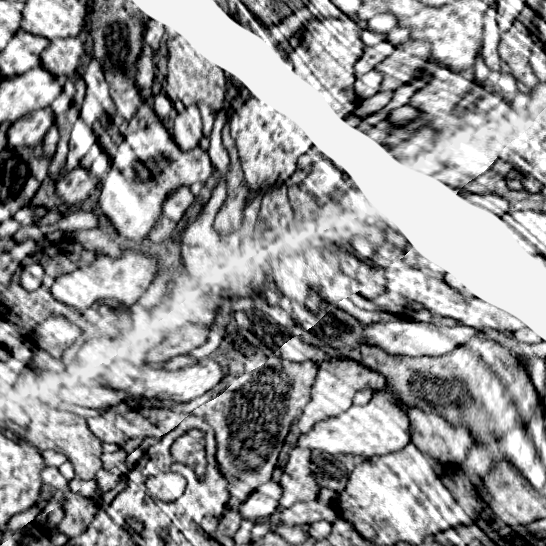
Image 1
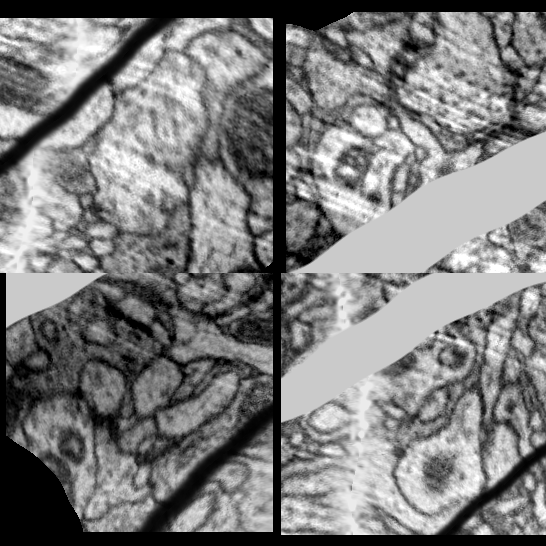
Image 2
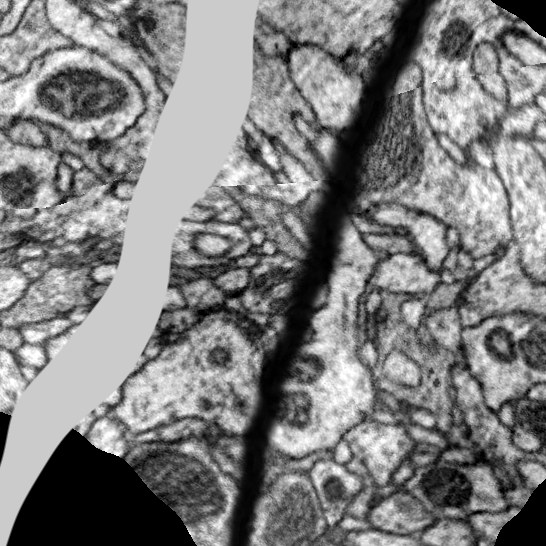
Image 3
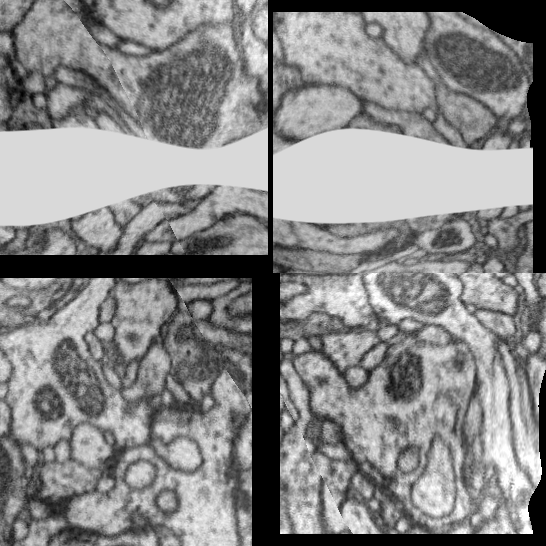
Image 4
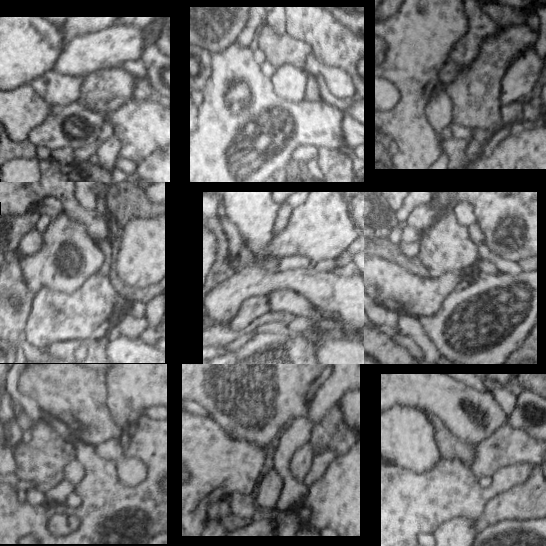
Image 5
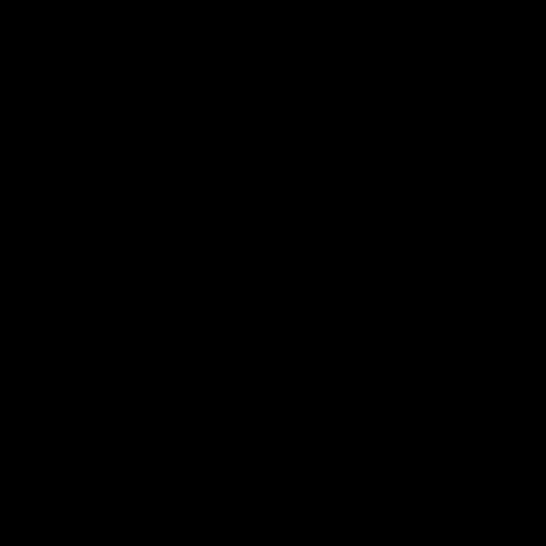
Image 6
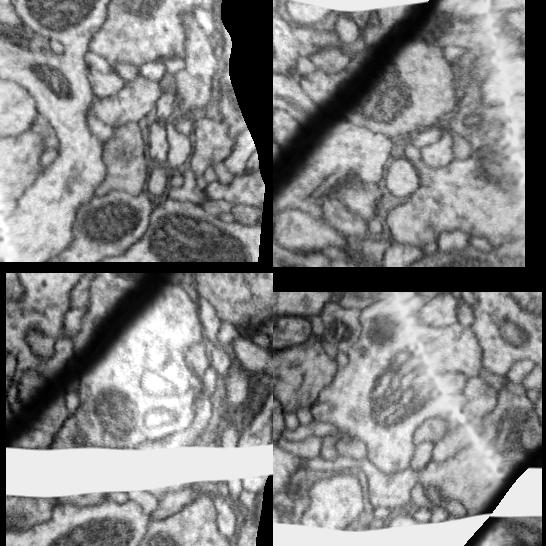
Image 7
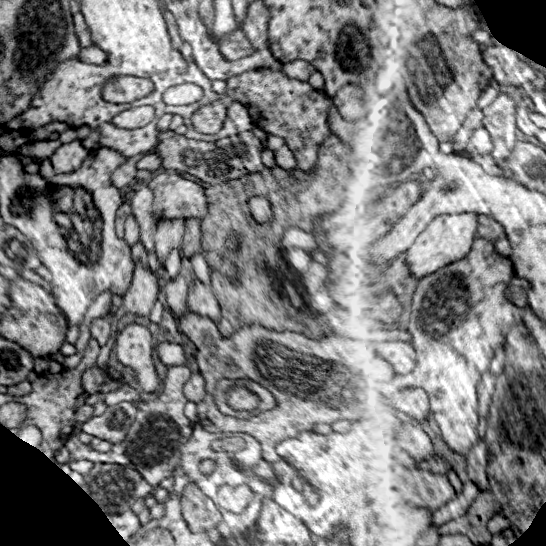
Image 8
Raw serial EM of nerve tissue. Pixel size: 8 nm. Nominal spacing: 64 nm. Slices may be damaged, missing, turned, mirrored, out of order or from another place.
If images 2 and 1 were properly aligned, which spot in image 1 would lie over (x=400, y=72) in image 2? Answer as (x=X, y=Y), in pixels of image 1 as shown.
(x=241, y=93)

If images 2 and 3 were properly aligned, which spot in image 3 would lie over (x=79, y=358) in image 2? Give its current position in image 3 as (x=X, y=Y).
(x=439, y=355)

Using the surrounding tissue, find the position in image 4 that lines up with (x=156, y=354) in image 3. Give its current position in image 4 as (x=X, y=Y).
(x=229, y=503)

